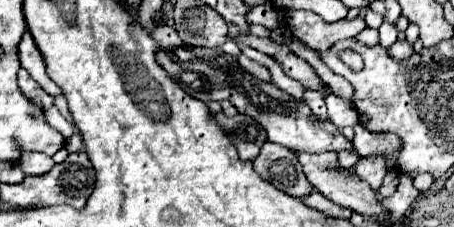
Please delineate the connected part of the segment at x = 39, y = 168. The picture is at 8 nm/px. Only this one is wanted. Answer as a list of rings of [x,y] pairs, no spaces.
[[[25,151],[21,155],[21,161],[19,161],[19,167],[25,175],[43,175],[47,173],[51,167],[53,167],[53,159],[45,153],[29,153]]]

